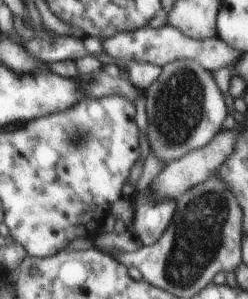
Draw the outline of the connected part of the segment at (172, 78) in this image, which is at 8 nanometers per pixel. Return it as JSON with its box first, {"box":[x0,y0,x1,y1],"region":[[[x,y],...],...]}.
{"box":[145,60,228,165],"region":[[[176,60],[162,66],[162,72],[145,90],[147,97],[148,136],[151,151],[160,157],[165,165],[172,160],[186,155],[189,151],[204,147],[216,134],[221,131],[222,122],[226,119],[228,109],[224,102],[224,94],[212,72],[202,67],[194,60]]]}

